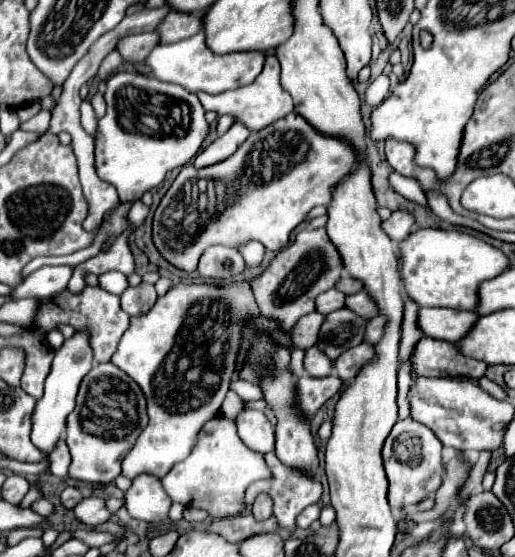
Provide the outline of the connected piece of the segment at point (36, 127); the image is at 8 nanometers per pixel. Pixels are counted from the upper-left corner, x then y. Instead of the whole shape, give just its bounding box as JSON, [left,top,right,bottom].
[20,111,50,135]

